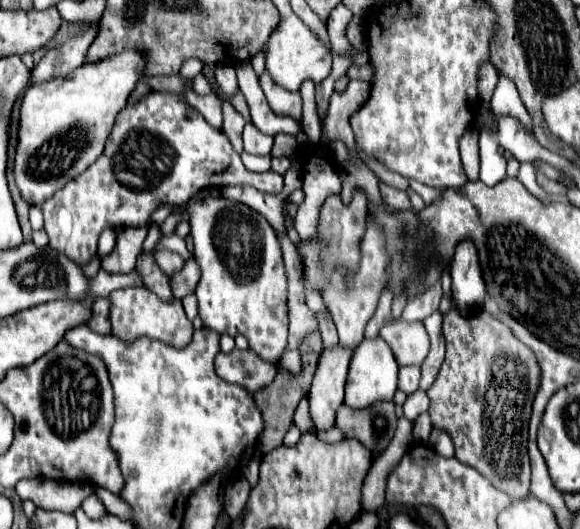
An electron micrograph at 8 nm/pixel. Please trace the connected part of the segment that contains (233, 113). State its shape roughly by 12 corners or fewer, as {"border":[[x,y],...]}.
{"border":[[228,101],[222,131],[236,153],[242,153],[242,131],[246,121]]}

